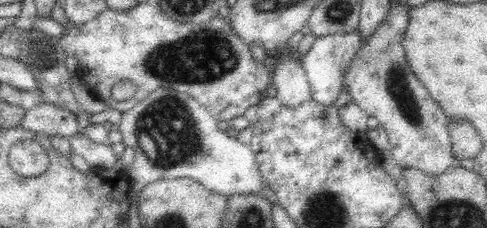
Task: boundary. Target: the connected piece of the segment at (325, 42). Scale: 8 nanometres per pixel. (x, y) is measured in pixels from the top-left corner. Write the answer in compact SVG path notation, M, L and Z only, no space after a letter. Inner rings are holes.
M359 29L348 33L326 34L318 36L310 50L302 57L303 69L310 86L310 98L317 103L331 106L342 91L342 82L357 49L361 46Z

